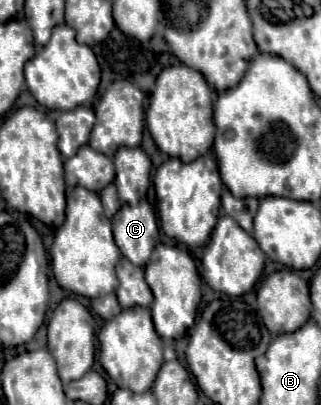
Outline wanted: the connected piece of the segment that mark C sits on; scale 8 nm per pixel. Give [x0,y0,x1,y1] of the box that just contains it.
[113,199,159,267]

